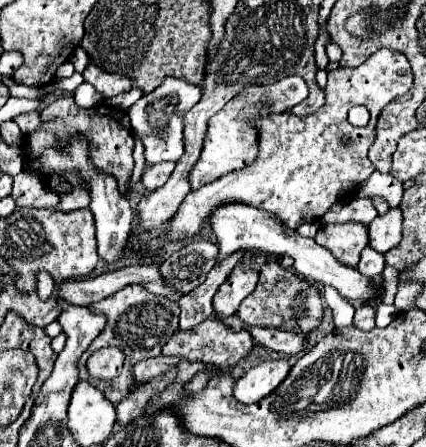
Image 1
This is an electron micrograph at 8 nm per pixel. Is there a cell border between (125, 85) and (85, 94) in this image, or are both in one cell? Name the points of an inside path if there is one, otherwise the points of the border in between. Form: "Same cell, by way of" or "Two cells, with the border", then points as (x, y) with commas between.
Two cells, with the border (85, 82), (87, 84), (93, 85), (96, 88), (96, 91), (98, 91), (98, 93), (103, 97), (104, 101)

